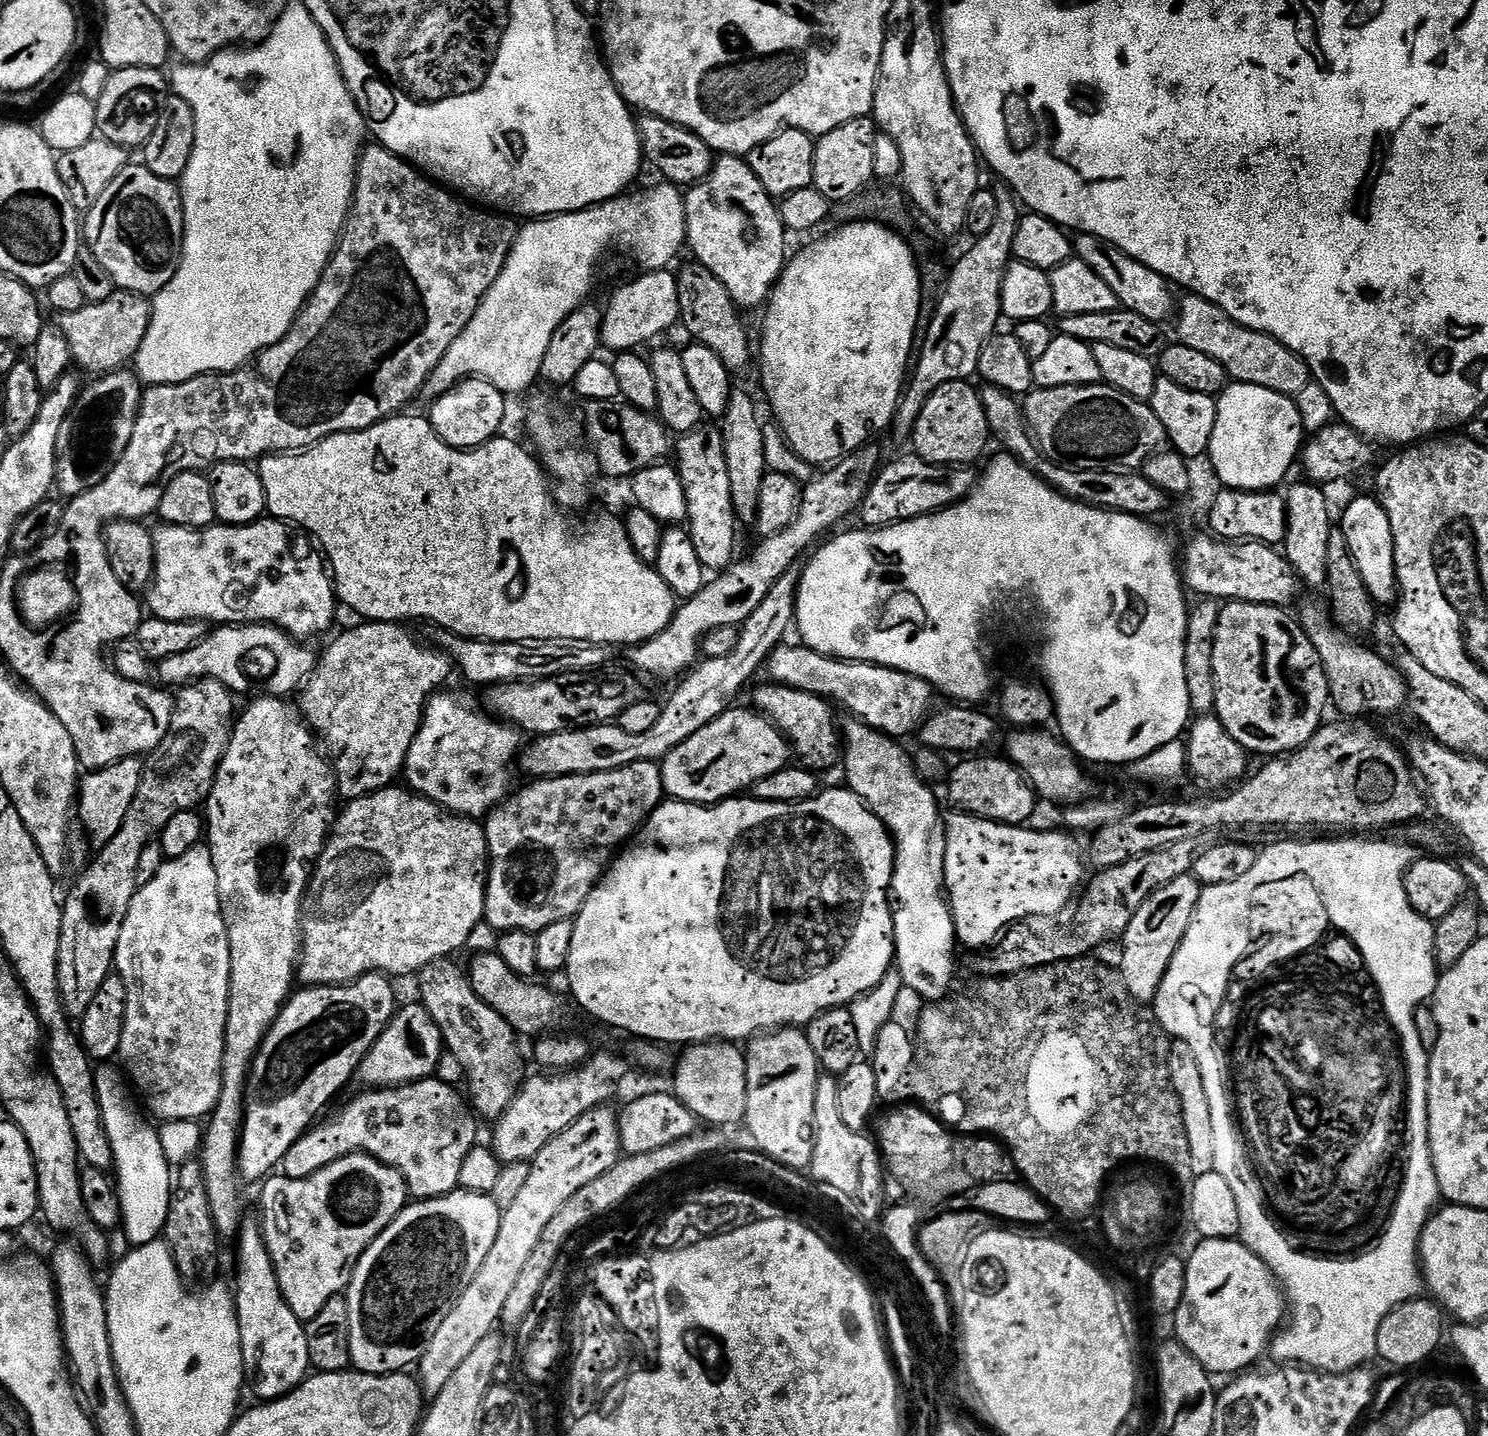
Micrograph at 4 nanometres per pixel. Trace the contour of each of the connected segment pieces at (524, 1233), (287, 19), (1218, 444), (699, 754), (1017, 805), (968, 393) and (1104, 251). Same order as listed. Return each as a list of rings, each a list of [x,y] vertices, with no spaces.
[[[601,1106],[582,1114],[574,1126],[546,1142],[536,1159],[531,1161],[530,1176],[518,1198],[502,1212],[498,1238],[494,1238],[494,1246],[490,1246],[490,1254],[486,1254],[482,1270],[474,1274],[474,1282],[466,1286],[454,1310],[446,1314],[446,1322],[438,1326],[438,1334],[434,1334],[427,1352],[418,1362],[418,1379],[425,1397],[435,1398],[446,1382],[458,1374],[478,1344],[497,1331],[496,1324],[498,1328],[506,1298],[510,1298],[514,1285],[518,1283],[518,1274],[522,1274],[530,1254],[534,1254],[534,1246],[538,1246],[542,1230],[550,1226],[550,1218],[554,1218],[554,1214],[558,1214],[558,1210],[562,1210],[562,1206],[566,1206],[566,1202],[570,1202],[582,1186],[590,1186],[594,1178],[602,1178],[602,1174],[615,1166],[621,1156],[620,1116],[612,1106]]]
[[[290,2],[284,7],[284,13],[278,18],[278,22],[274,26],[272,33],[267,36],[261,44],[251,46],[233,46],[225,48],[217,56],[204,64],[190,64],[187,62],[179,65],[170,72],[170,88],[175,95],[180,96],[190,106],[190,110],[194,110],[194,122],[196,123],[196,141],[194,142],[194,154],[190,154],[190,166],[186,166],[184,175],[178,181],[180,196],[184,200],[184,256],[180,259],[180,269],[176,271],[176,276],[168,283],[161,292],[156,293],[152,300],[152,321],[150,322],[150,330],[146,332],[146,338],[142,342],[142,346],[138,350],[134,361],[134,371],[145,385],[153,384],[181,384],[187,380],[193,380],[196,376],[206,376],[209,374],[223,374],[226,372],[237,371],[249,363],[253,358],[260,355],[264,349],[274,346],[282,337],[292,329],[292,323],[296,321],[296,317],[300,315],[300,311],[304,309],[305,304],[312,299],[316,288],[320,285],[320,279],[324,277],[324,272],[328,265],[332,263],[332,257],[336,255],[336,245],[340,243],[341,235],[348,223],[348,217],[352,211],[352,202],[356,194],[356,173],[360,167],[362,159],[362,149],[365,147],[364,132],[366,136],[366,117],[357,106],[356,100],[352,97],[352,92],[348,88],[348,84],[344,81],[344,73],[340,70],[340,64],[336,61],[336,55],[332,53],[332,47],[328,45],[328,39],[324,36],[324,32],[318,26],[318,22],[310,14],[310,10],[306,10],[306,6],[302,2]]]
[[[1232,382],[1225,387],[1216,400],[1216,421],[1208,443],[1207,459],[1212,459],[1212,468],[1225,489],[1233,492],[1267,492],[1279,489],[1279,484],[1288,476],[1292,463],[1297,463],[1305,443],[1306,433],[1296,401],[1262,386]]]
[[[733,706],[714,722],[702,726],[698,734],[690,734],[660,764],[660,777],[665,793],[673,800],[687,804],[711,806],[721,800],[733,799],[743,790],[751,789],[762,778],[778,774],[789,767],[794,749],[787,736],[768,719],[755,711]]]
[[[980,754],[975,758],[964,758],[956,769],[949,771],[948,800],[953,809],[965,816],[976,816],[979,820],[995,820],[1002,824],[1024,826],[1036,812],[1038,797],[1032,781],[1021,769],[1007,759],[995,760],[992,754]]]
[[[955,380],[938,390],[922,406],[922,414],[918,418],[916,428],[910,437],[913,444],[915,455],[924,460],[925,463],[933,466],[972,466],[972,463],[984,452],[984,447],[988,444],[990,429],[988,419],[984,413],[984,404],[980,401],[980,392],[971,388],[968,380]]]
[[[1077,235],[1074,240],[1075,255],[1102,281],[1105,289],[1109,293],[1116,295],[1116,300],[1121,309],[1138,314],[1149,323],[1160,326],[1168,315],[1173,315],[1177,307],[1177,297],[1172,297],[1173,285],[1162,274],[1150,270],[1142,262],[1130,258],[1119,248],[1112,247],[1105,240],[1100,240],[1097,236]]]

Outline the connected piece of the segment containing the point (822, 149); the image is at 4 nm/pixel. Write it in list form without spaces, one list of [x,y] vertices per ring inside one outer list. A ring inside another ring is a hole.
[[[872,116],[854,118],[825,136],[815,141],[814,174],[812,183],[826,198],[833,202],[843,202],[852,196],[857,196],[873,183],[874,142],[878,135],[878,125]]]

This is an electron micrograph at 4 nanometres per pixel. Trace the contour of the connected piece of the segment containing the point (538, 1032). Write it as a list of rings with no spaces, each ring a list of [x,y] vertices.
[[[495,951],[473,958],[470,979],[478,998],[482,998],[486,1006],[502,1014],[502,1018],[506,1018],[508,1025],[521,1037],[540,1038],[559,1029],[556,1027],[564,1016],[564,1008],[560,1005],[559,998],[550,989],[543,988],[540,984],[531,984],[528,981],[531,979],[515,972]]]

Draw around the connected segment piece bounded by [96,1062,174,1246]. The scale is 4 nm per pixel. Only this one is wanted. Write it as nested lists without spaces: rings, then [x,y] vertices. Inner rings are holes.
[[[104,1062],[96,1068],[96,1089],[104,1129],[115,1152],[114,1179],[120,1194],[122,1232],[128,1235],[129,1245],[153,1243],[165,1231],[168,1207],[174,1199],[174,1172],[166,1154],[162,1154],[159,1131],[148,1125],[149,1117],[142,1111],[127,1075],[115,1063]]]

